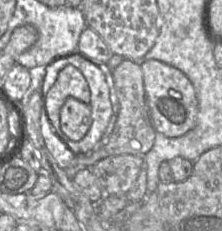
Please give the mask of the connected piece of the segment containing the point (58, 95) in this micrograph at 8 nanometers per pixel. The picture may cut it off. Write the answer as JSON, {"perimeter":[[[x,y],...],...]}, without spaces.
{"perimeter":[[[66,65],[58,74],[44,99],[44,108],[57,135],[64,135],[60,128],[60,111],[69,97],[89,104],[91,99],[88,82],[82,72],[72,65]]]}

